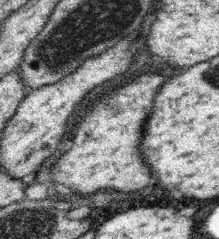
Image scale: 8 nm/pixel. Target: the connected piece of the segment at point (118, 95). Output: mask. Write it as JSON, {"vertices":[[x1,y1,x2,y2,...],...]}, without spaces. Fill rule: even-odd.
{"vertices":[[161,74,139,76,129,84,126,83,109,91,91,106,89,112,81,117,81,121,77,124,71,148,65,150,49,168,51,182,57,186,57,194,71,192,75,193,77,197,89,196,89,194,105,190,105,188,117,190,117,192,133,192,133,190,141,190,143,186,147,186,153,180,153,176,151,176,149,168,143,164,137,148,141,142,141,132,143,132,143,124,147,118,147,108,151,108,155,92,163,84,163,80,165,78]]}

